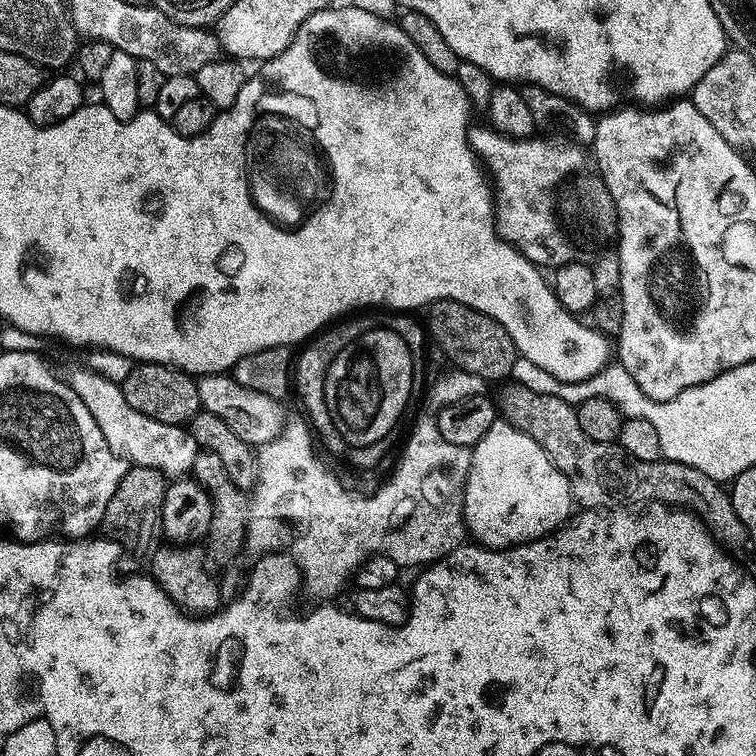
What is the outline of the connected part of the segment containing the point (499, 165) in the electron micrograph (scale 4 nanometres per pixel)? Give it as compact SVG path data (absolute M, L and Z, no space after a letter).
M491 126L483 127L473 127L468 133L468 141L490 173L494 185L496 232L507 244L513 244L532 264L555 270L563 264L583 261L584 248L604 248L611 240L613 243L617 239L614 198L610 198L606 182L602 182L589 153L581 145L564 138L543 140L540 134L533 134L526 140L515 140L494 131Z

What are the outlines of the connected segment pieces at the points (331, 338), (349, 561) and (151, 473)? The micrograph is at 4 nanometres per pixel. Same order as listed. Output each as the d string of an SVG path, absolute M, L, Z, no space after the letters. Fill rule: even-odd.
M357 315L358 318L352 320L345 319L337 323L335 327L327 329L319 333L314 339L311 339L304 347L301 353L298 352L293 363L293 391L297 392L301 404L304 406L303 415L306 417L307 423L314 429L315 435L324 439L324 444L332 452L345 451L346 445L340 438L340 432L334 426L334 422L330 418L330 410L326 406L325 398L325 382L326 374L332 364L334 358L342 350L356 340L364 332L376 326L375 320L364 318L365 315Z
M431 415L422 417L416 429L409 434L392 477L368 497L347 492L343 482L330 469L324 468L312 449L313 429L303 419L300 420L289 419L280 436L259 449L260 481L254 489L252 518L246 529L249 549L252 547L256 554L282 552L291 556L300 568L307 591L309 588L324 596L320 598L332 598L328 596L334 595L371 556L389 556L405 569L415 564L431 566L465 543L464 487L472 454L469 449L454 446L454 442L446 442L446 438L438 434Z
M150 466L129 467L122 482L118 482L118 490L114 490L114 498L110 498L106 505L103 535L109 540L115 540L125 553L133 552L136 556L147 557L150 552L147 544L152 540L152 528L154 532L160 523L160 507L168 485L169 481L164 473Z

